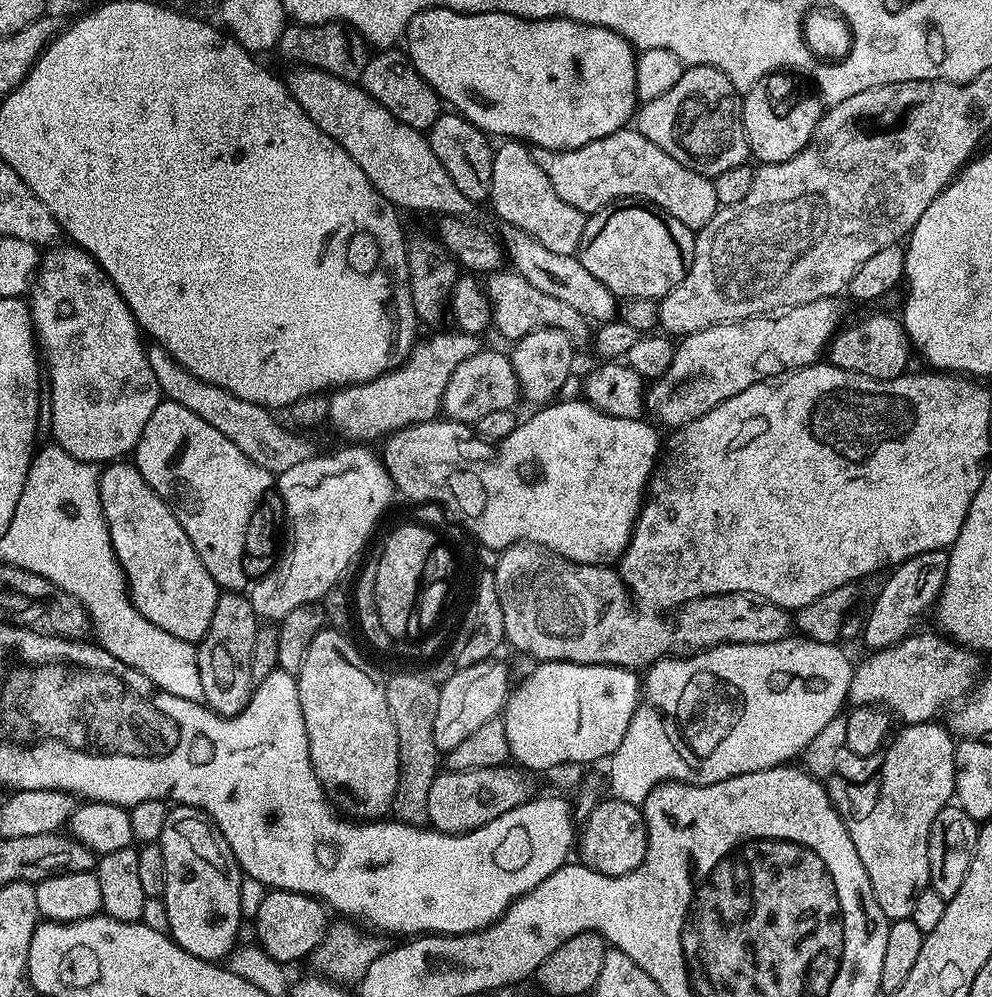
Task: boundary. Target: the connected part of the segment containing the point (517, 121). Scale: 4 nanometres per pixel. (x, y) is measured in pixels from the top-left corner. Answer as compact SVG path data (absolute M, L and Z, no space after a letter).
M427 8L422 10L418 14L414 14L414 18L408 23L408 31L406 33L406 41L408 40L408 48L406 47L406 55L409 60L411 60L414 70L418 70L418 74L422 79L427 82L428 85L436 91L437 96L440 97L441 101L449 109L455 110L460 113L460 115L465 116L475 128L481 128L485 134L489 137L497 138L496 136L504 136L500 138L511 138L516 142L523 142L529 146L535 146L537 148L549 148L555 152L565 152L571 148L581 148L586 146L590 142L594 142L598 138L606 138L610 134L619 132L621 128L625 127L633 119L634 113L638 108L638 101L636 98L636 87L634 86L634 70L636 69L636 57L638 55L637 49L628 43L625 37L620 36L612 29L606 29L598 25L588 25L583 24L580 21L568 20L565 16L554 17L551 20L527 20L521 16L515 16L509 12L455 12L449 8Z

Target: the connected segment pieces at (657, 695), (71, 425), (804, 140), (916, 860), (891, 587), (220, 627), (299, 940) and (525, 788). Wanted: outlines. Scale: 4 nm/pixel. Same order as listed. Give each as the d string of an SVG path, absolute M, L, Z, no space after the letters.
M789 638L787 640L778 640L776 642L762 642L761 644L720 644L716 648L705 648L702 652L685 655L683 658L661 658L651 665L643 673L642 676L642 695L640 697L640 705L634 710L634 716L630 718L630 724L626 726L626 736L622 738L622 742L618 745L618 750L614 750L614 754L610 758L612 769L608 772L608 784L612 787L611 795L622 802L630 802L637 806L643 805L646 797L650 794L650 790L654 790L659 784L675 782L677 784L713 784L714 782L722 782L731 776L741 776L742 774L750 774L751 772L761 772L762 770L770 770L776 768L780 764L786 764L796 759L803 753L804 747L810 742L814 742L814 738L818 738L818 734L822 734L822 729L833 720L835 716L841 715L843 704L848 700L848 691L850 690L850 682L852 681L853 661L848 661L846 653L840 649L839 643L827 644L826 642L814 642L807 638Z
M67 246L68 248L53 247L51 250L43 253L39 269L36 273L36 279L30 289L31 295L44 295L43 300L31 301L30 311L32 314L32 331L36 333L39 347L42 349L43 359L48 359L46 368L46 380L50 385L50 391L53 398L53 428L51 439L59 444L62 450L66 450L74 458L85 460L97 466L107 465L109 462L119 461L121 458L135 449L138 438L142 438L142 430L146 430L146 422L150 422L150 414L154 414L154 410L161 402L162 393L158 386L158 378L154 378L154 370L150 370L150 362L146 351L146 340L142 335L142 329L137 324L134 314L130 310L130 306L126 306L126 302L122 298L122 294L118 292L112 280L104 273L99 262L85 252L79 246Z
M791 75L763 76L742 96L742 122L748 139L748 150L751 159L760 164L777 164L794 158L794 154L798 154L810 142L826 111L825 105L815 95L796 100L796 84L788 76Z
M929 722L910 724L901 729L900 733L897 731L891 737L880 771L872 779L865 784L850 784L840 776L833 776L826 784L828 796L844 820L846 830L854 842L854 850L858 850L858 858L862 858L862 866L866 866L866 874L870 878L874 898L882 914L890 922L909 919L914 910L914 902L918 902L918 894L922 894L924 889L929 887L930 826L934 826L934 818L938 818L938 810L953 803L956 790L954 754L957 741L947 727L940 722Z
M923 552L891 569L888 581L880 588L872 613L864 624L864 644L868 650L889 648L899 640L905 640L921 627L920 619L931 613L940 599L940 591L948 569L948 552Z
M221 591L218 602L214 606L214 618L210 618L208 633L199 641L196 648L198 674L202 674L203 703L211 708L220 718L238 716L248 705L254 691L254 681L250 674L250 654L254 654L254 634L258 627L258 617L251 599L244 592Z
M265 891L262 906L258 906L258 914L254 917L256 936L260 939L256 940L265 954L276 961L300 960L303 956L305 959L324 941L330 923L327 915L325 905L314 896L301 892Z
M516 766L499 768L475 768L461 772L437 771L430 786L430 810L428 824L438 832L469 832L486 822L494 822L506 810L514 810L519 804L533 799L529 773Z

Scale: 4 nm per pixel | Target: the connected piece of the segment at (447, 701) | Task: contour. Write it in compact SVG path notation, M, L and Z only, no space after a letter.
M498 658L483 660L480 663L474 663L473 666L459 668L456 670L447 682L442 684L439 689L438 712L434 716L434 744L437 751L447 754L449 750L454 749L464 738L478 730L483 723L495 719L501 715L508 700L508 693L512 688L512 681L508 678L507 668Z

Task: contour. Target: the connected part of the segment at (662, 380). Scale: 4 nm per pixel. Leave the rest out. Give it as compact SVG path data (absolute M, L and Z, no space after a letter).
M834 296L818 298L818 302L786 308L779 314L715 324L683 337L675 345L676 353L666 374L647 385L644 393L647 415L657 425L665 424L668 430L683 428L726 402L726 398L779 377L780 364L784 370L795 370L817 363L845 323L842 301Z

